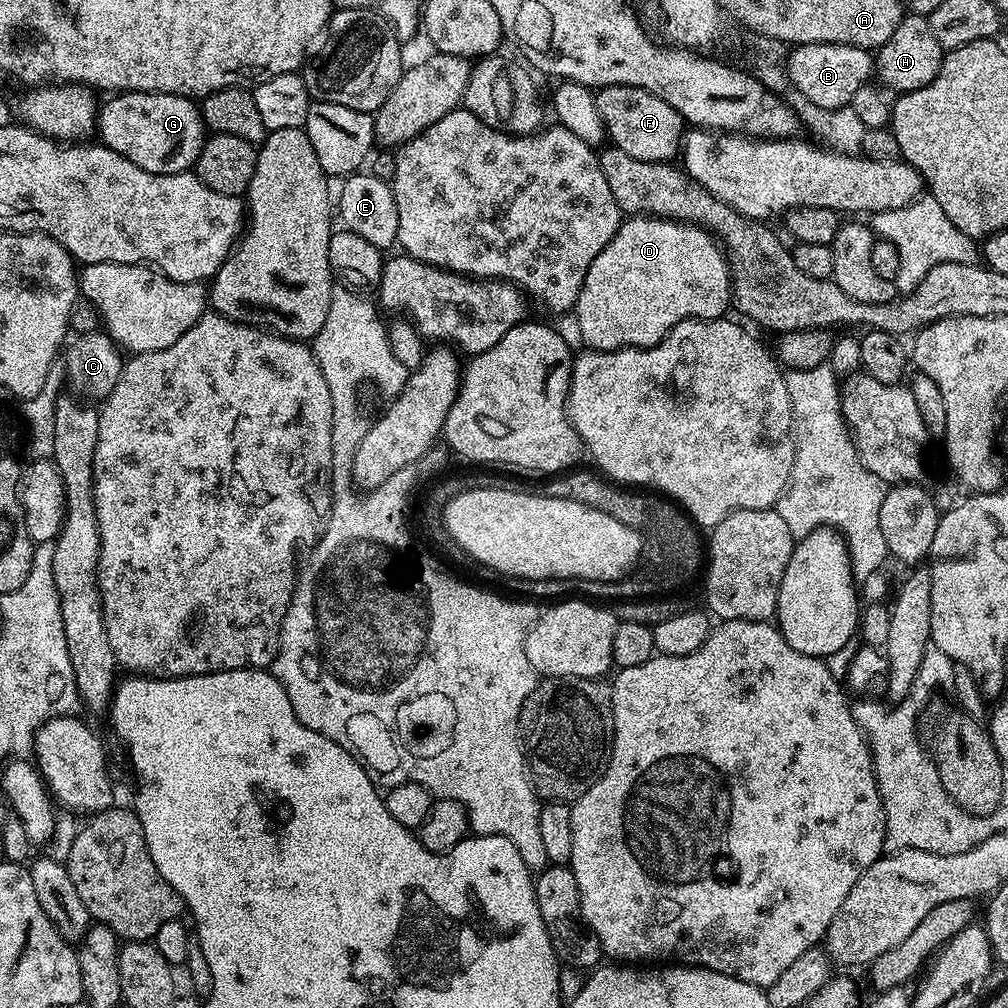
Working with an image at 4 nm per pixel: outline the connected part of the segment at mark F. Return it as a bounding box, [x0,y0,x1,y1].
[596,84,686,164]

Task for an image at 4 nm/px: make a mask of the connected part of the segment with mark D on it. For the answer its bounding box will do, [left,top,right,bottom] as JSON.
[574,216,732,352]

